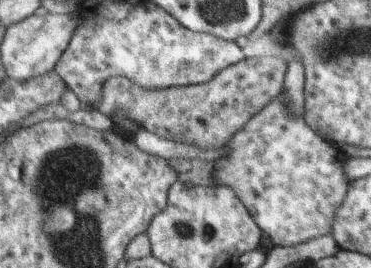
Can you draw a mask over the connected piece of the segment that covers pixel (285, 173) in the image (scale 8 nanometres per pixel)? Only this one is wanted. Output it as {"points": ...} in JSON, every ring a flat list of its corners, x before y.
{"points":[[283,91,245,129,239,130,224,149,224,155,212,165,215,186,231,188,275,246,299,246,310,239,331,235,335,212,342,206,351,183,344,170,341,147,324,140,303,116,294,116,284,102]]}

